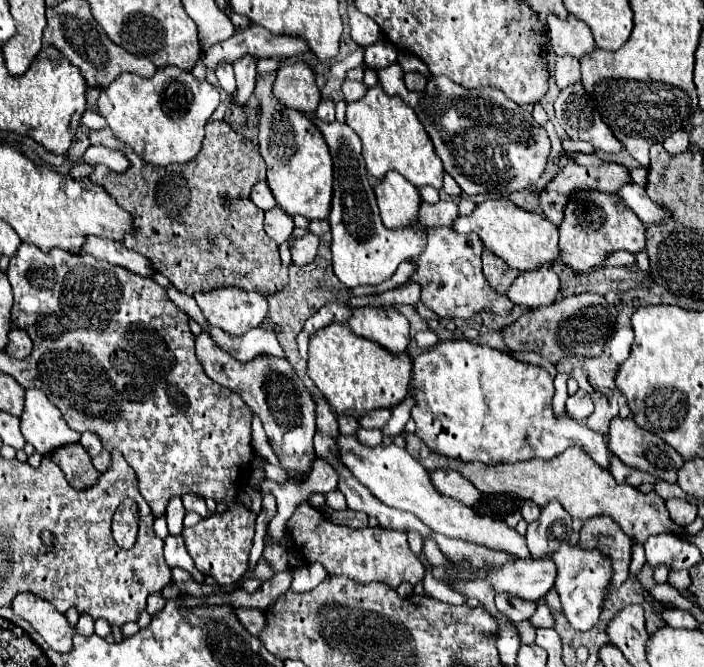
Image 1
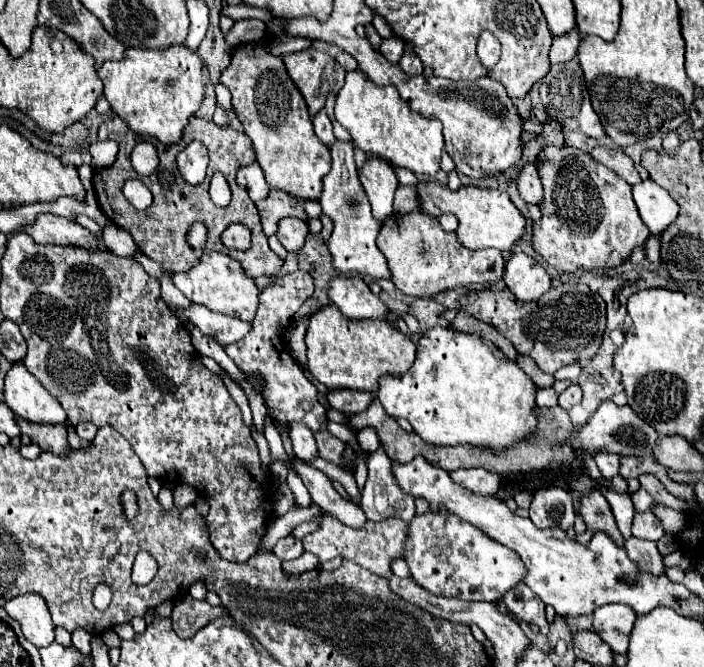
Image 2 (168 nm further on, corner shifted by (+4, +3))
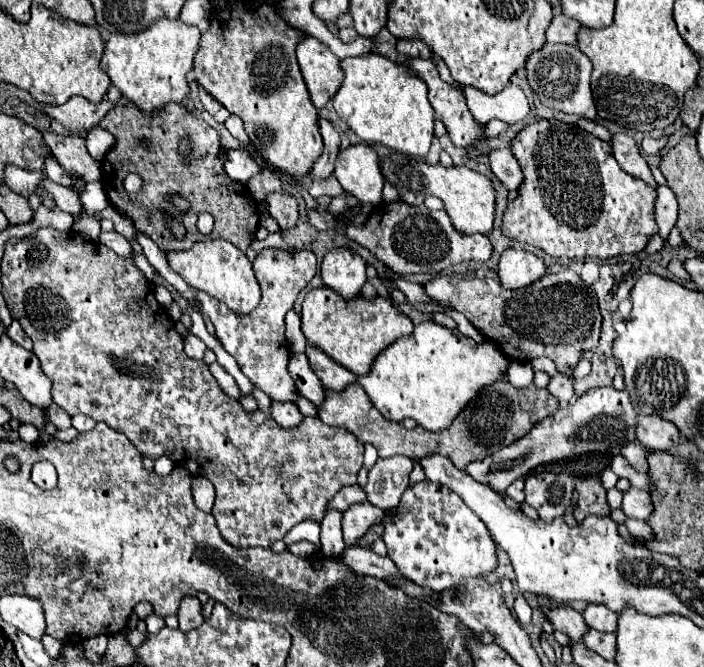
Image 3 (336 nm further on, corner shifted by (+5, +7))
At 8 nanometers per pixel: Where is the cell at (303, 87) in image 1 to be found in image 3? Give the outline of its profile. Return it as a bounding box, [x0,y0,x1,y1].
[297,36,341,108]

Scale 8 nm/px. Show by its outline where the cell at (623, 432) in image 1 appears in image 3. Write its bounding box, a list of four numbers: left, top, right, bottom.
[465,386,637,492]

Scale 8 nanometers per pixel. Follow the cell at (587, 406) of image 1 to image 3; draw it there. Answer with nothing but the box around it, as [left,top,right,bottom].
[547,374,575,404]

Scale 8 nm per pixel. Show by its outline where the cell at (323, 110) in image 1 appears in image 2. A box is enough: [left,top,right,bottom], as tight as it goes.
[312,110,336,146]

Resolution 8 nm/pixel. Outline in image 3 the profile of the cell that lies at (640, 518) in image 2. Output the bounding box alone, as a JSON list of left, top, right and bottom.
[623,488,653,522]

